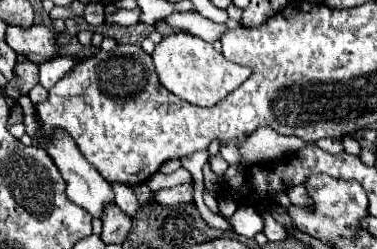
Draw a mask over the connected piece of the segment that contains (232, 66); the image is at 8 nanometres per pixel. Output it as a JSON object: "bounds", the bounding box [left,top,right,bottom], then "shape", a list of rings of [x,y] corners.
{"bounds":[153,32,253,106],"shape":[[[177,32],[163,36],[161,42],[153,50],[153,64],[155,70],[161,78],[161,84],[179,96],[181,100],[195,104],[195,106],[213,106],[219,100],[223,100],[227,94],[231,94],[237,86],[241,86],[253,70],[247,66],[239,66],[235,62],[229,62],[223,58],[221,52],[215,50],[213,44],[187,34],[187,32]]]}

